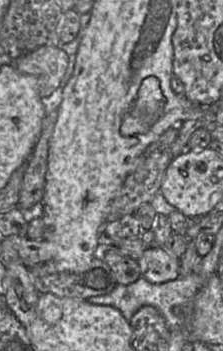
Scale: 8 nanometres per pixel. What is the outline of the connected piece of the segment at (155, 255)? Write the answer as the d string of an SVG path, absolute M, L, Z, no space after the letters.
M161 246L148 247L137 260L141 277L151 283L164 283L181 275L180 261Z

